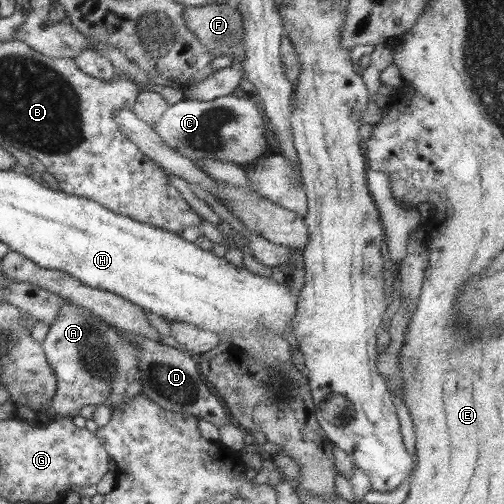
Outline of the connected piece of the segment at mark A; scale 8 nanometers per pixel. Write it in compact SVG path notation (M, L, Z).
M65 299L65 304L61 306L56 319L49 325L49 331L41 346L44 356L49 356L49 364L53 364L53 373L57 372L56 395L52 397L51 404L48 404L49 409L44 410L51 419L72 418L78 415L81 408L88 406L105 405L113 410L120 410L143 392L138 368L139 348L129 345L120 334L117 334L113 326L105 324L88 309L73 304L70 299Z

